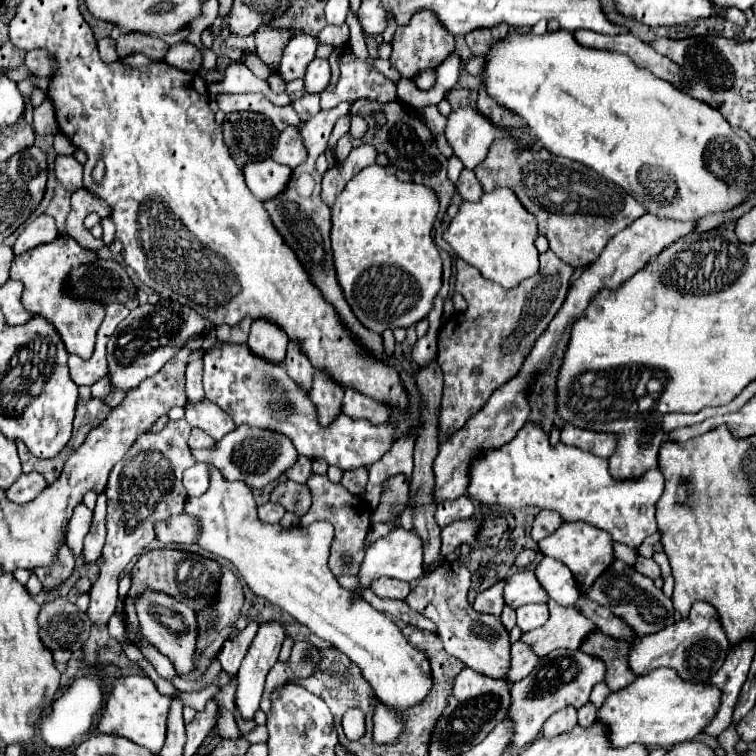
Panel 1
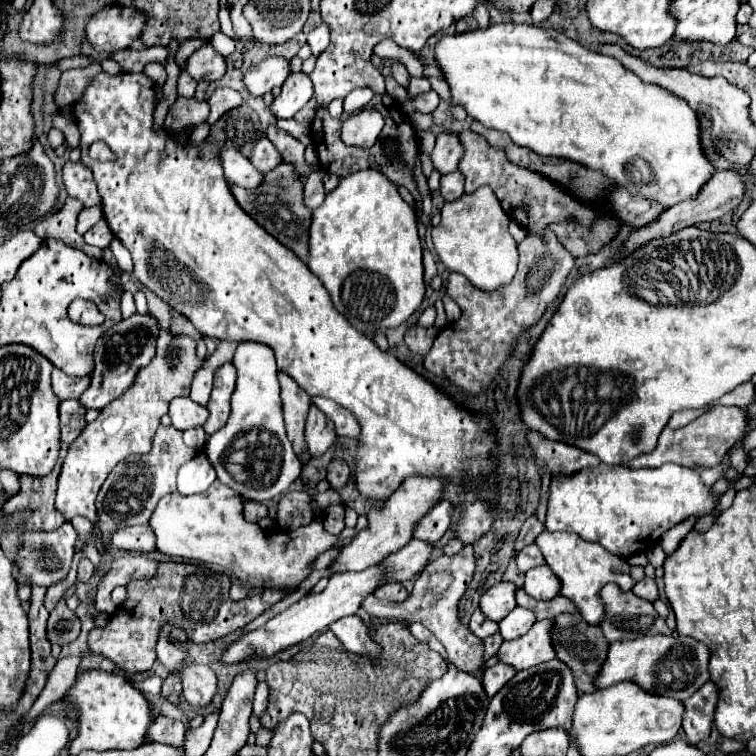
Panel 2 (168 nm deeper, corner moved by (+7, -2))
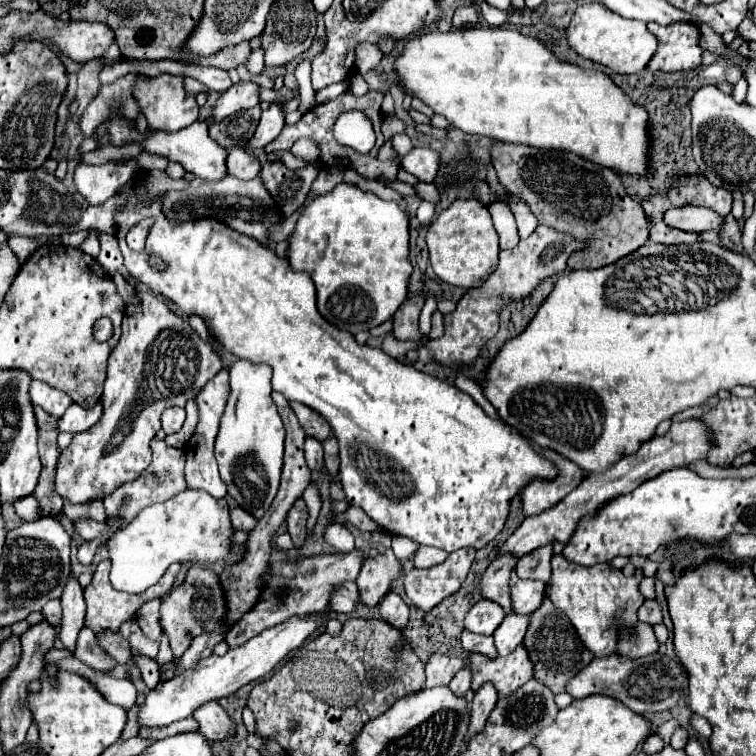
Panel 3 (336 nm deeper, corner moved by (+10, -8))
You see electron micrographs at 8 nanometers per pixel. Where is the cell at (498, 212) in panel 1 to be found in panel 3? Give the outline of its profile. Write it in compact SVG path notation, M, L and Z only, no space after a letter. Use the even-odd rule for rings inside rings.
M456 199L444 209L426 233L430 265L440 281L458 285L464 289L478 287L498 267L498 233L492 223L492 215L478 199Z

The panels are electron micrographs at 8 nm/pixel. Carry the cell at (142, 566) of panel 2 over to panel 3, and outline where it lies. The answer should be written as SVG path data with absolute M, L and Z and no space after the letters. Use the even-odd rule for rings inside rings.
M110 559L100 561L100 565L98 565L94 577L92 577L92 583L84 589L84 597L86 597L86 605L88 605L88 611L86 611L86 627L92 627L92 631L96 631L96 633L102 631L102 629L118 631L118 627L120 627L124 621L132 621L134 615L136 615L136 609L140 607L140 603L142 603L142 601L148 601L148 599L156 599L156 597L168 593L168 591L172 589L174 581L176 581L178 571L180 571L180 565L174 563L174 565L170 565L170 569L166 569L166 573L162 575L162 579L160 579L154 587L146 589L144 593L132 595L132 593L116 591L116 589L110 585L110 579L108 579L108 575L110 575L110 565L112 565Z

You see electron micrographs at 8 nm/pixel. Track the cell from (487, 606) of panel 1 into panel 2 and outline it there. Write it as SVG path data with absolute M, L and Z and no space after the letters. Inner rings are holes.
M479 609L473 613L471 621L469 621L469 629L473 631L473 635L477 635L479 639L485 639L489 635L495 635L499 631L499 625L495 621L489 621Z

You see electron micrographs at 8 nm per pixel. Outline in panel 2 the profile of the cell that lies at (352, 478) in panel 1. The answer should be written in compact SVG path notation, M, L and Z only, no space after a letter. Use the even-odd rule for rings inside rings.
M333 459L327 467L327 481L333 489L341 489L347 483L349 475L351 475L351 471L343 459Z

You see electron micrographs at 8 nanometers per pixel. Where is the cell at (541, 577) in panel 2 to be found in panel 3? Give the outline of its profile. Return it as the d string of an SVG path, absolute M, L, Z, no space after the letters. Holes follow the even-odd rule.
M518 579L512 585L512 607L518 615L534 613L546 597L546 583L534 579Z

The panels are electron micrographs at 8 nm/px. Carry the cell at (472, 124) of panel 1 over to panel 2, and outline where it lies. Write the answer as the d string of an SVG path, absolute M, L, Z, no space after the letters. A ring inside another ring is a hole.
M443 131L441 135L437 135L437 143L431 151L431 163L435 171L439 171L441 175L453 173L461 157L463 157L463 147L457 139L457 133Z

